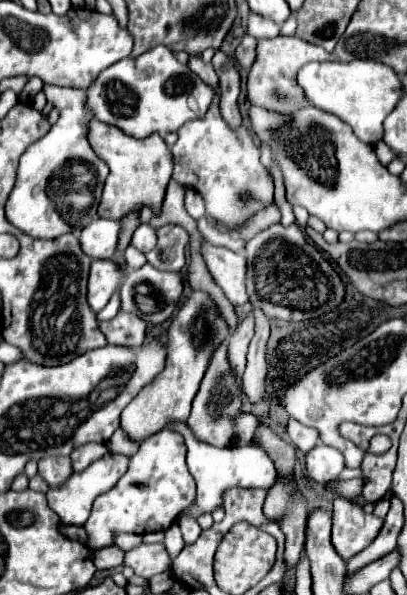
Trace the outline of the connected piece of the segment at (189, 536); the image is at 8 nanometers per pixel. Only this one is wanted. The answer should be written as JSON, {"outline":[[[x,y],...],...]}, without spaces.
{"outline":[[[180,514],[178,526],[182,530],[182,538],[184,538],[186,544],[192,544],[200,536],[200,532],[202,532],[202,528],[198,526],[198,522],[194,518],[190,518],[188,514]]]}

